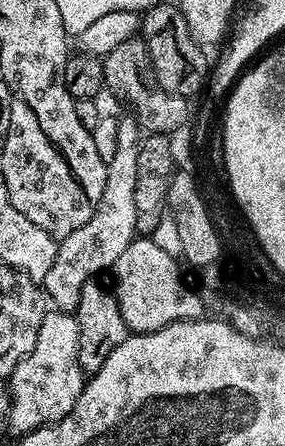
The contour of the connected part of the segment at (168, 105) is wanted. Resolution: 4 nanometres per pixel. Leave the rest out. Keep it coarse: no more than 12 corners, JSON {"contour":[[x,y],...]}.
{"contour":[[146,42],[102,59],[106,87],[130,102],[143,132],[175,133],[192,119],[187,96],[156,81]]}

